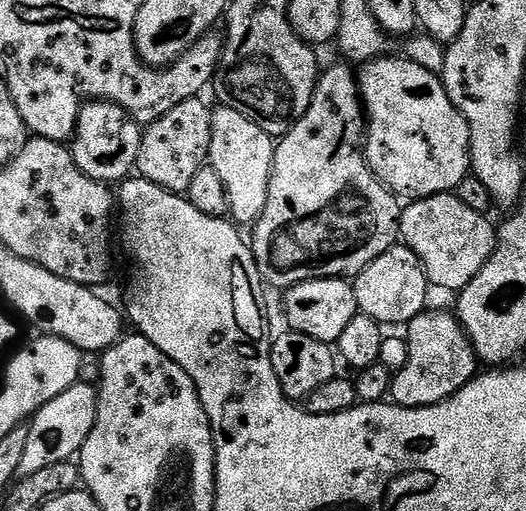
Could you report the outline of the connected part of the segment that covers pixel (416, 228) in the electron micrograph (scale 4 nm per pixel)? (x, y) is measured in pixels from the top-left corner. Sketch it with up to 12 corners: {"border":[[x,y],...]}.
{"border":[[456,193],[410,201],[399,238],[436,289],[459,292],[497,230]]}

